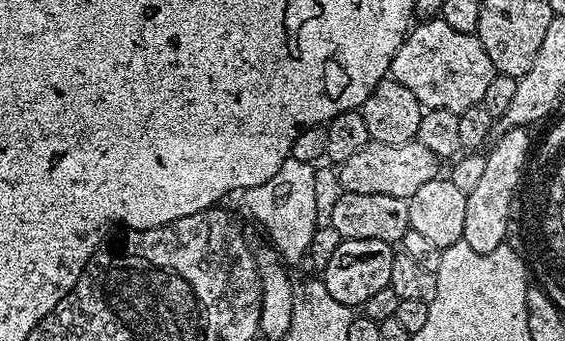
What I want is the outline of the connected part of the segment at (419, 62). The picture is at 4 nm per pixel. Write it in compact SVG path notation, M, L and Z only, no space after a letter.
M440 17L418 22L410 30L403 45L399 45L391 68L392 78L407 85L422 108L458 113L478 106L484 100L494 74L491 57L487 57L487 49L483 49L476 34L459 33L459 29L451 29L451 25Z

